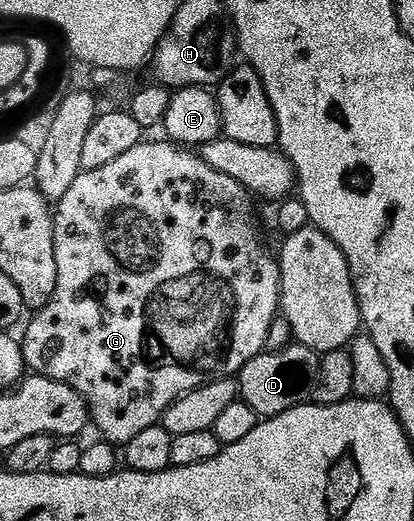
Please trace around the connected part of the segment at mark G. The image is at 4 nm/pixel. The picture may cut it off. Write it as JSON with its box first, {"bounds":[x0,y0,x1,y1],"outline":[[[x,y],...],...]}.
{"bounds":[22,142,281,446],"outline":[[[141,142],[138,146],[134,146],[134,150],[129,150],[127,154],[122,154],[122,158],[117,158],[114,162],[109,162],[107,166],[102,166],[102,170],[90,170],[89,172],[81,172],[78,178],[74,178],[74,186],[70,186],[70,190],[66,190],[66,194],[55,205],[54,219],[54,258],[58,262],[58,280],[54,286],[54,292],[46,307],[39,309],[35,313],[36,316],[28,324],[28,329],[22,337],[22,345],[24,352],[25,365],[35,375],[45,376],[51,380],[62,382],[66,386],[70,386],[81,398],[86,402],[88,407],[88,415],[91,423],[96,424],[96,428],[101,432],[103,439],[113,446],[123,446],[130,442],[130,438],[135,438],[138,434],[142,434],[142,430],[150,430],[157,427],[163,419],[164,412],[171,406],[180,396],[185,396],[187,392],[192,392],[196,388],[202,387],[204,384],[212,384],[215,380],[226,380],[235,377],[242,370],[242,366],[246,366],[246,362],[250,362],[255,356],[265,351],[268,340],[268,331],[272,328],[272,319],[278,316],[281,311],[280,307],[280,266],[275,255],[272,256],[264,249],[264,244],[260,241],[260,228],[256,225],[256,208],[253,197],[238,182],[234,182],[234,178],[229,178],[227,174],[218,174],[218,170],[214,170],[214,166],[210,166],[195,151],[189,150],[187,147],[171,142],[163,142],[164,144],[148,144],[149,142]]]}

